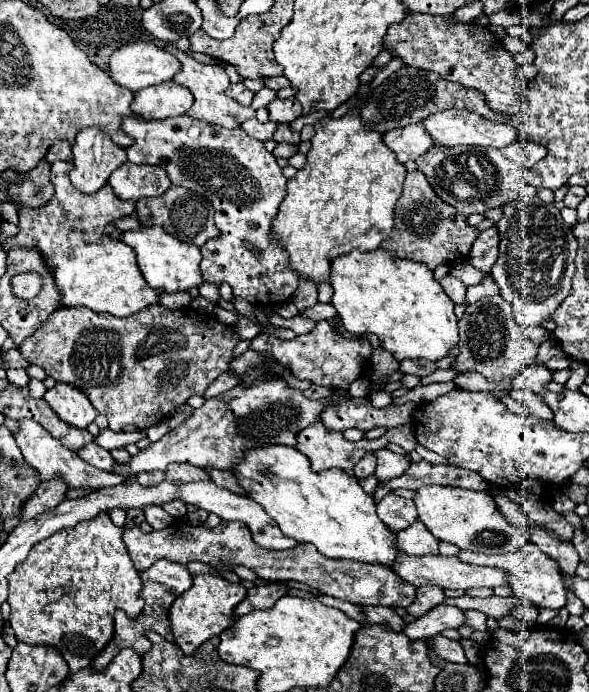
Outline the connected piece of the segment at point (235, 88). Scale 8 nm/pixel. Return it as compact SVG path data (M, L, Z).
M237 83L237 85L231 85L231 87L227 89L227 95L233 97L233 99L237 99L237 103L241 103L241 105L251 105L255 93L249 91L243 83Z

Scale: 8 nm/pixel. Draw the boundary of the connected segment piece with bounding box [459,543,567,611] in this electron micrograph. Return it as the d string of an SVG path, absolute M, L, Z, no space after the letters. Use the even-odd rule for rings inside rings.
M525 543L521 549L517 549L513 553L505 553L505 555L485 555L485 553L461 551L459 559L465 561L465 563L471 563L471 565L499 567L499 569L507 571L509 587L513 589L515 595L519 595L521 601L529 601L537 607L547 607L547 609L555 609L555 611L559 611L567 603L565 589L563 589L563 583L561 583L559 563L549 559L543 551L539 551L539 547L535 543Z

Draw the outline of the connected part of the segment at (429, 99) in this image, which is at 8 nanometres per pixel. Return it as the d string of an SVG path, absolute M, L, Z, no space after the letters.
M401 67L397 73L393 73L383 85L379 85L373 91L373 97L369 99L367 107L361 109L361 113L363 113L365 123L371 123L377 131L387 133L395 127L419 123L419 121L427 119L427 115L433 115L433 113L439 113L445 109L469 109L493 122L507 123L510 121L506 115L493 113L487 107L487 103L479 91L465 89L459 83L439 79L439 75L435 75L431 71L415 69L415 67Z

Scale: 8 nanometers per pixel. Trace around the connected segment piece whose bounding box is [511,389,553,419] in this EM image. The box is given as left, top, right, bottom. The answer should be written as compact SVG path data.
M513 389L513 391L511 391L511 395L513 395L519 403L523 403L523 405L529 409L529 413L531 413L531 415L535 415L535 417L539 417L539 419L553 419L551 409L549 409L547 405L543 405L543 401L539 399L539 395L537 395L537 393L527 391L527 389L523 389L523 391Z

